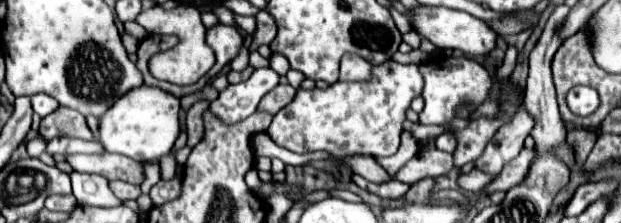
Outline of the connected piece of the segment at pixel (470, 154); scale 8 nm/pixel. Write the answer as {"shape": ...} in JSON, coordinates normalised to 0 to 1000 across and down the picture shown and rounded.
{"shape":[[[808,498],[805,516],[792,543],[783,525],[770,525],[757,534],[757,561],[750,578],[731,587],[731,605],[738,614],[738,668],[731,677],[731,749],[744,758],[750,731],[760,731],[763,713],[770,713],[783,659],[783,641],[792,623],[792,605],[802,587],[802,570],[808,561]]]}

